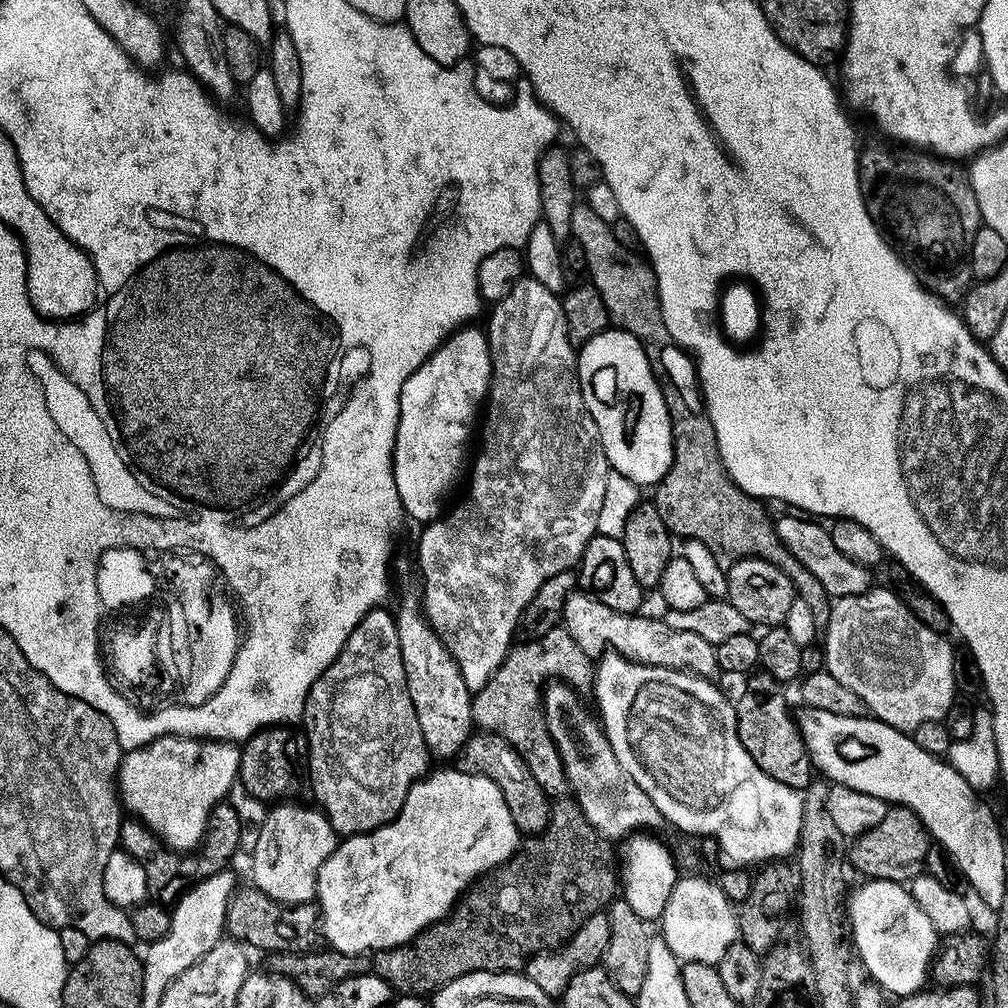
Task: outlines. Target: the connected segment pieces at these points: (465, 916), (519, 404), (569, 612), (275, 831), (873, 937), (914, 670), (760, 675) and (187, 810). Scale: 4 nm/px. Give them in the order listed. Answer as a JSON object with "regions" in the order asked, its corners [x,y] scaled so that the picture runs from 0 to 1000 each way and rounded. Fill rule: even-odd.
{"regions":[[[[570,791],[551,793],[543,819],[534,828],[523,830],[501,857],[488,862],[500,876],[494,885],[476,885],[465,880],[440,912],[417,925],[417,929],[425,929],[428,938],[433,938],[433,954],[440,960],[440,976],[470,962],[515,964],[530,946],[552,942],[563,936],[581,911],[600,904],[612,888],[615,869],[607,841],[608,836],[589,823]],[[506,859],[514,863],[506,867]]],[[[521,273],[502,296],[491,299],[487,303],[488,314],[482,320],[482,332],[486,343],[486,355],[488,356],[488,377],[484,381],[484,395],[482,408],[478,413],[480,426],[475,426],[476,449],[472,457],[467,457],[468,477],[464,480],[464,489],[460,497],[452,505],[441,507],[432,516],[426,516],[420,521],[417,528],[417,537],[413,540],[413,552],[417,555],[417,571],[419,576],[419,602],[421,612],[425,619],[435,629],[435,633],[446,645],[450,657],[454,657],[454,665],[458,673],[462,673],[462,681],[469,688],[478,685],[478,681],[486,672],[496,664],[496,659],[504,651],[505,643],[509,642],[516,623],[516,610],[520,603],[526,601],[526,593],[534,589],[538,577],[555,567],[564,566],[578,552],[581,542],[587,532],[592,531],[593,506],[597,506],[597,493],[601,490],[601,474],[605,467],[605,461],[599,443],[595,438],[595,428],[585,411],[585,407],[579,398],[579,392],[575,386],[575,376],[571,373],[572,346],[563,336],[563,324],[560,318],[560,304],[557,295],[547,290],[536,279],[532,279],[528,273]]],[[[572,585],[562,593],[558,621],[565,629],[565,633],[569,633],[573,641],[577,641],[579,648],[588,653],[594,653],[606,644],[631,659],[672,663],[699,673],[715,670],[709,639],[686,625],[669,625],[658,613],[650,615],[647,611],[639,610],[607,607],[605,601],[601,601],[590,591],[579,585]]],[[[278,796],[265,803],[262,814],[259,816],[259,826],[256,832],[256,839],[248,848],[250,854],[249,876],[256,883],[260,883],[268,891],[272,891],[277,897],[304,897],[313,888],[313,872],[315,863],[323,851],[335,836],[333,824],[327,819],[327,815],[321,811],[316,801],[305,802],[298,796]]],[[[861,873],[844,889],[845,886],[839,893],[843,932],[852,955],[854,952],[865,968],[864,973],[889,990],[914,983],[920,977],[931,943],[931,926],[915,899],[907,895],[904,884],[897,877],[882,873]]],[[[862,585],[854,591],[834,591],[826,598],[821,623],[815,629],[819,666],[839,685],[847,685],[855,692],[858,703],[868,713],[879,716],[895,726],[915,720],[915,716],[937,714],[949,693],[946,677],[945,640],[937,636],[934,628],[923,625],[906,609],[888,586]]],[[[756,665],[741,672],[742,680],[729,695],[730,727],[740,740],[740,748],[752,756],[752,760],[768,776],[776,776],[776,780],[784,780],[791,784],[802,781],[808,772],[806,753],[802,750],[802,741],[790,719],[787,703],[782,703],[782,694],[778,691],[779,684],[766,671],[760,670]]],[[[162,728],[156,734],[151,734],[145,740],[140,742],[133,742],[122,747],[119,755],[119,764],[117,767],[117,790],[121,795],[122,801],[128,802],[130,809],[138,813],[143,820],[148,821],[154,825],[168,841],[182,845],[184,847],[189,846],[191,843],[199,840],[200,834],[203,832],[206,824],[206,813],[209,812],[210,806],[213,804],[215,798],[219,797],[227,789],[229,780],[236,774],[238,768],[238,742],[233,737],[223,736],[220,734],[192,734],[188,730],[180,730],[178,728]]]]}

